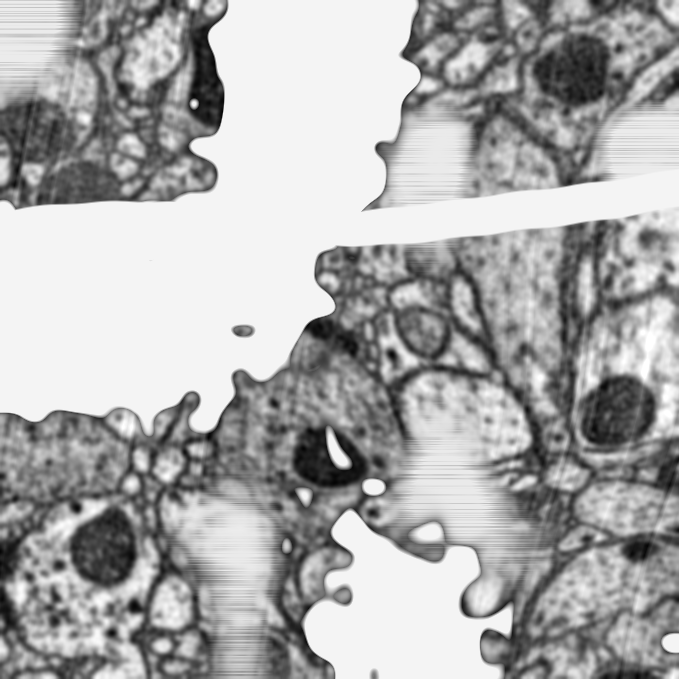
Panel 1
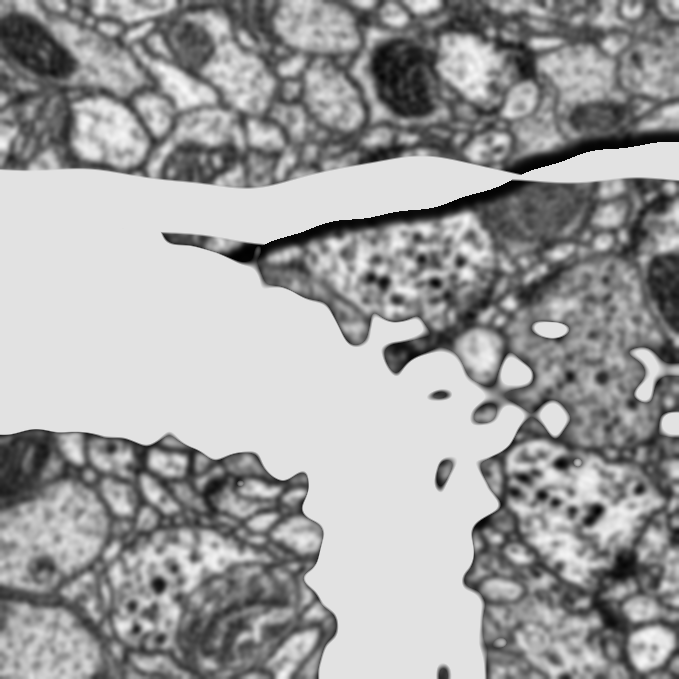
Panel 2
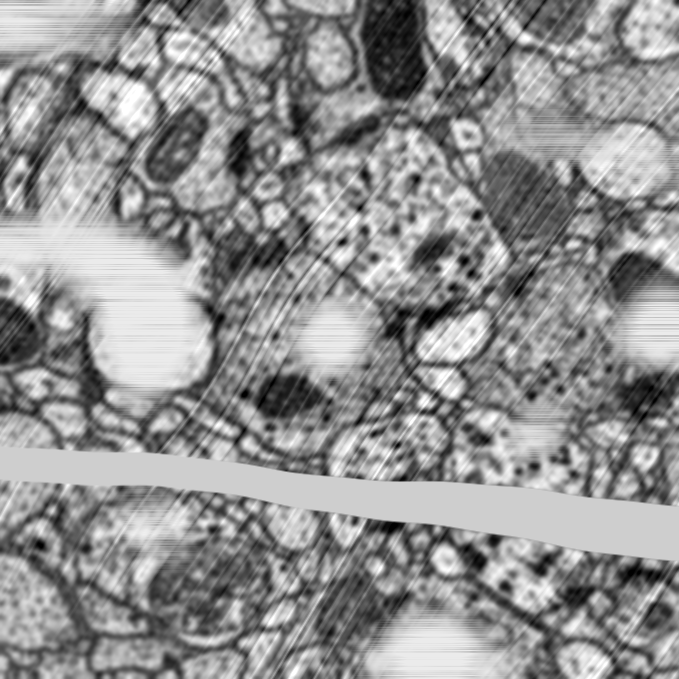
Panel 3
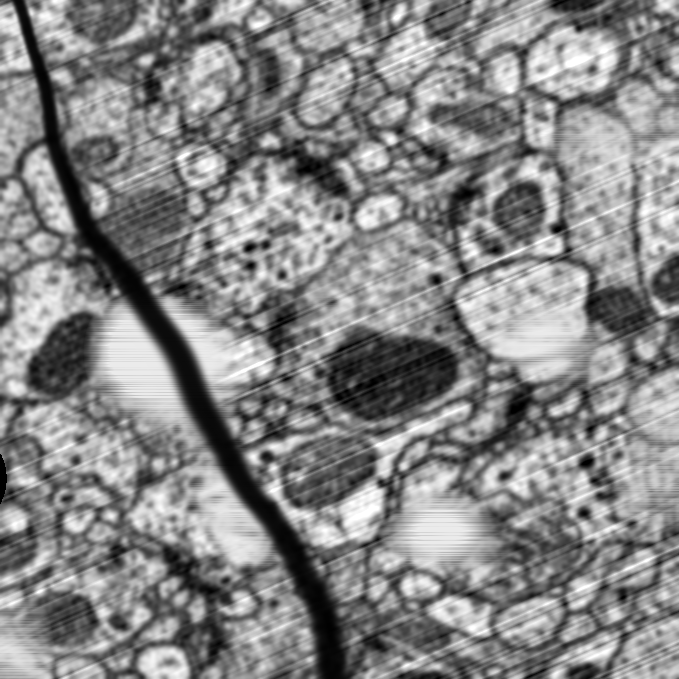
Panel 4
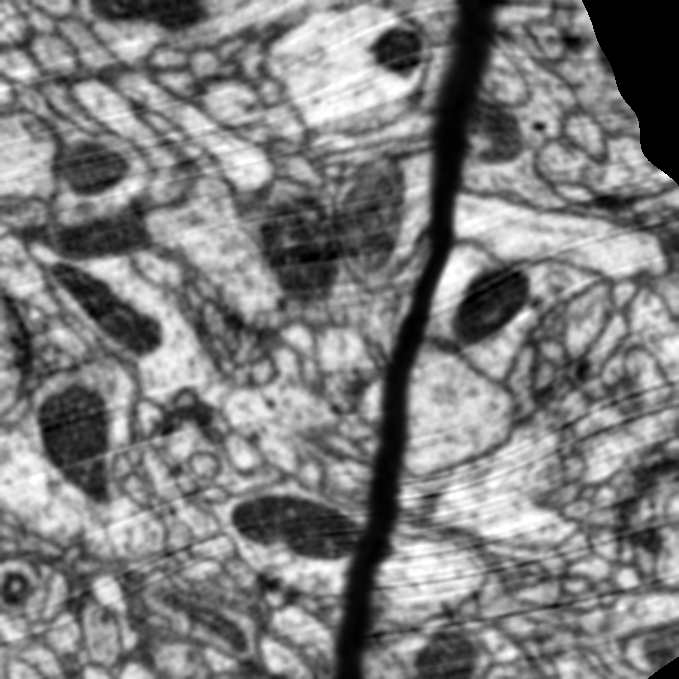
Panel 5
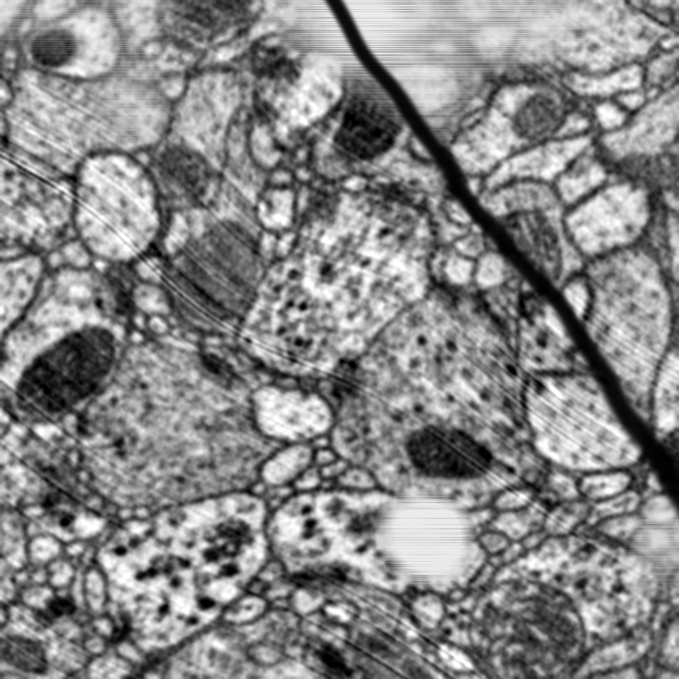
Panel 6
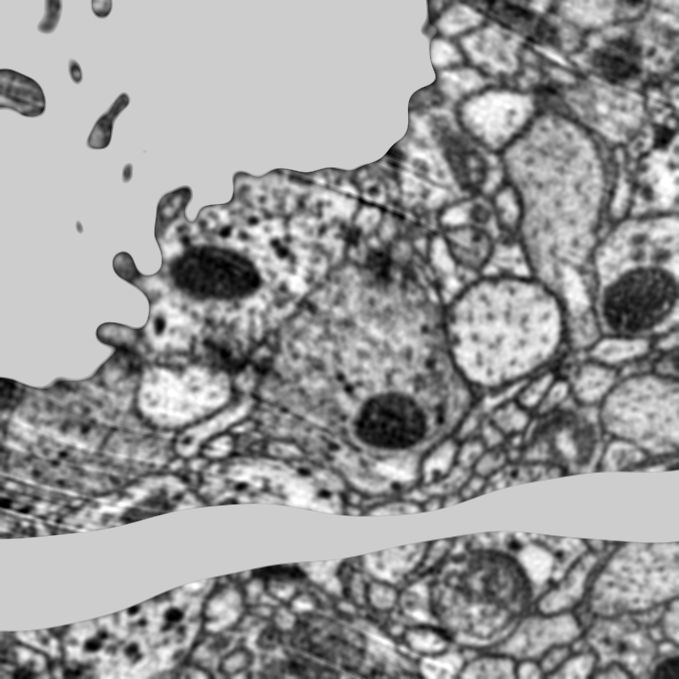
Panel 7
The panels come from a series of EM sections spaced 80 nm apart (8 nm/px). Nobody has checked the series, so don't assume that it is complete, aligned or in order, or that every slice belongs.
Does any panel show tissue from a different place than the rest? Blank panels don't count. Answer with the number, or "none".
5

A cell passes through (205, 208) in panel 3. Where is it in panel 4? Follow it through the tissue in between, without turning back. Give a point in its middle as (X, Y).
(453, 117)

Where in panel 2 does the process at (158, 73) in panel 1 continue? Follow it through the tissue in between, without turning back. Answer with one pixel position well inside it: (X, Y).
(481, 70)

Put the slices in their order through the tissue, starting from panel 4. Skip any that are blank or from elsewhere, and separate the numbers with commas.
4, 2, 6, 3, 7, 1

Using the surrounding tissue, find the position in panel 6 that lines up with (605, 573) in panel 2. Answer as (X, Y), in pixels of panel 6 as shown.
(144, 630)

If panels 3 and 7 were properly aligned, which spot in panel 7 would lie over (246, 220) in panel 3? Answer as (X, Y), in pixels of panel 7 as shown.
(392, 219)

